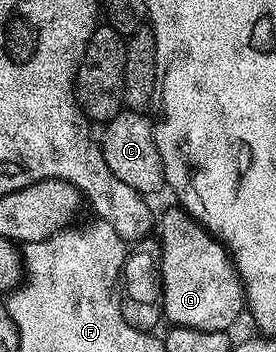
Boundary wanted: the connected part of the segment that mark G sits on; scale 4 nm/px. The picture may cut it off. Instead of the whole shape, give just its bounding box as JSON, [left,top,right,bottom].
[159,205,246,331]

